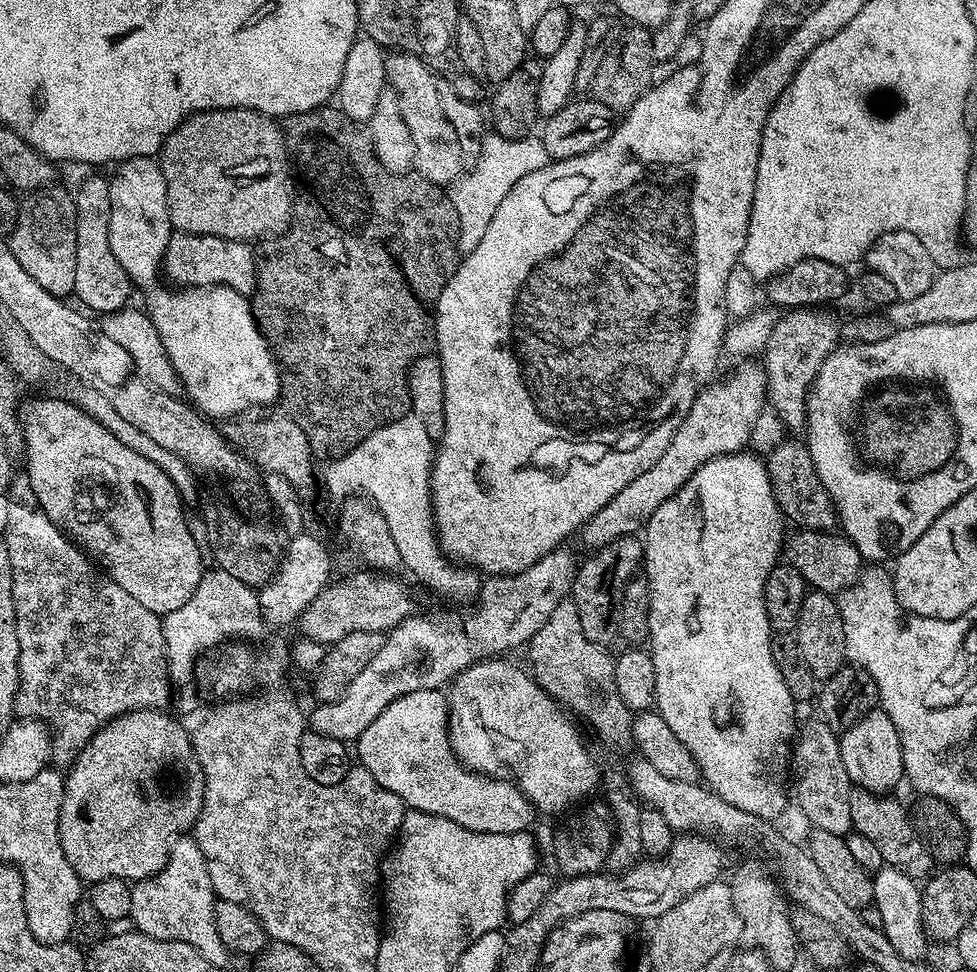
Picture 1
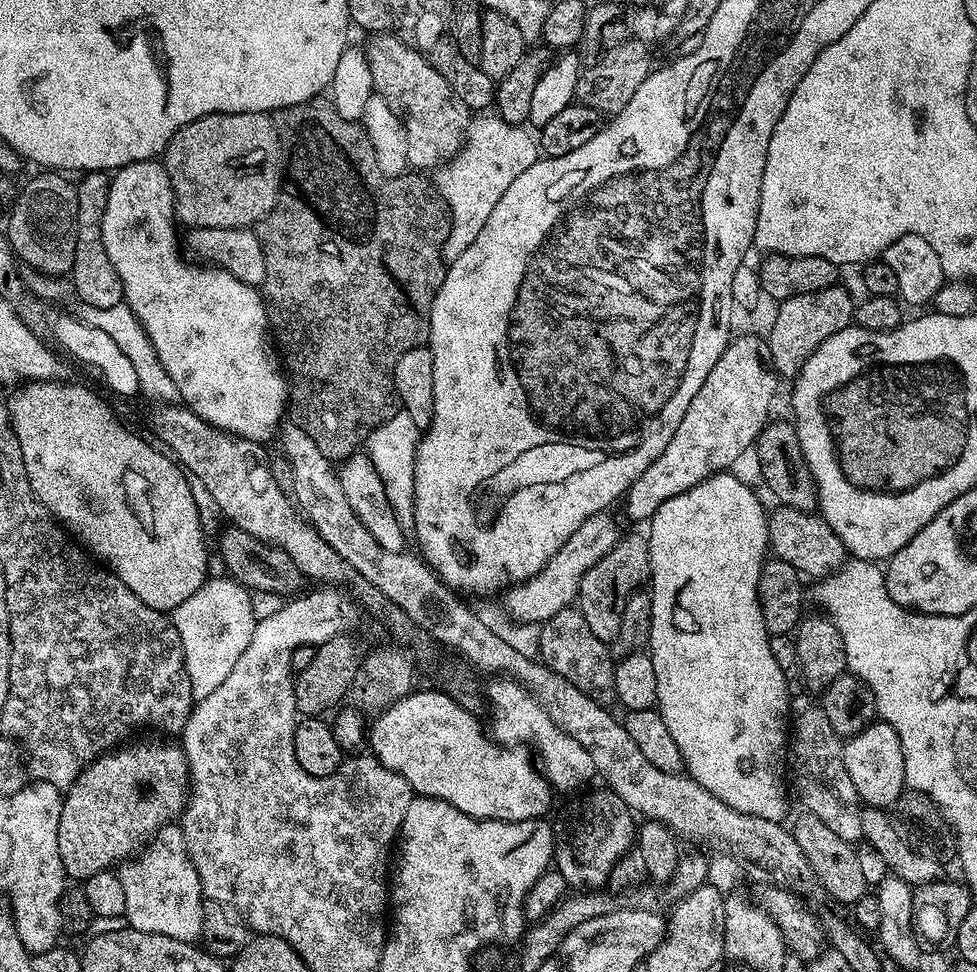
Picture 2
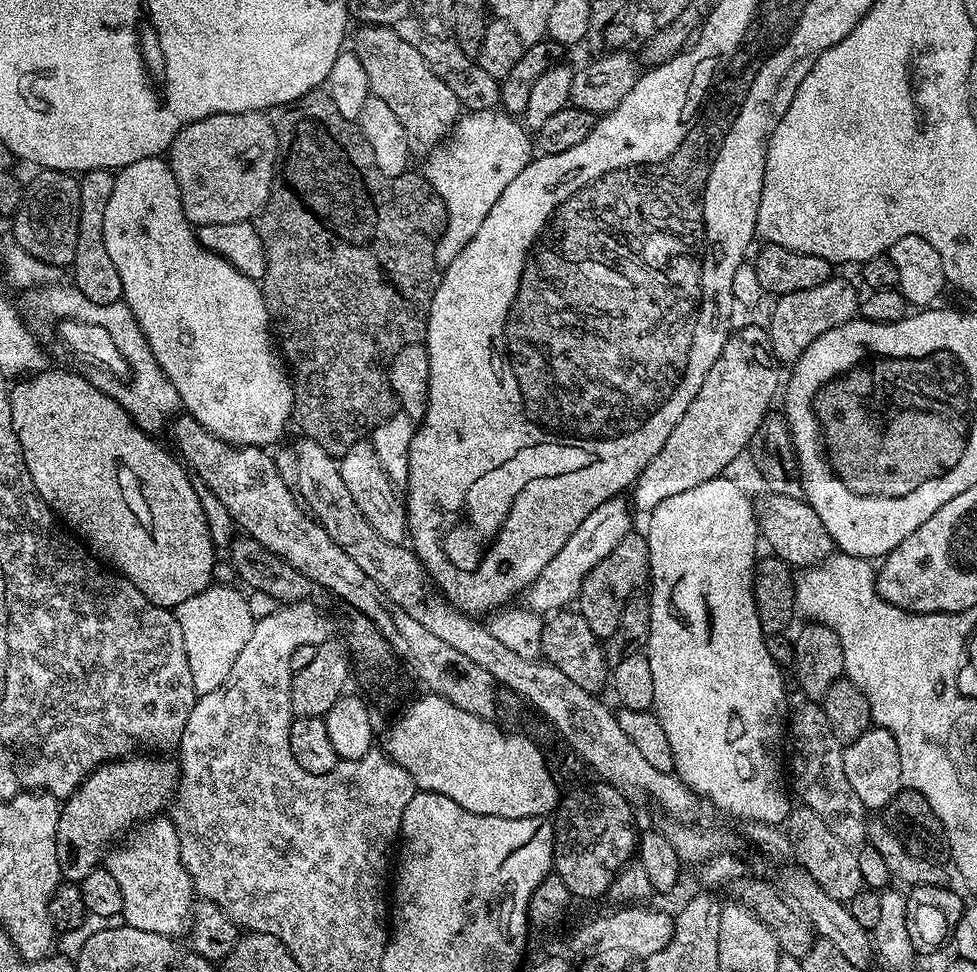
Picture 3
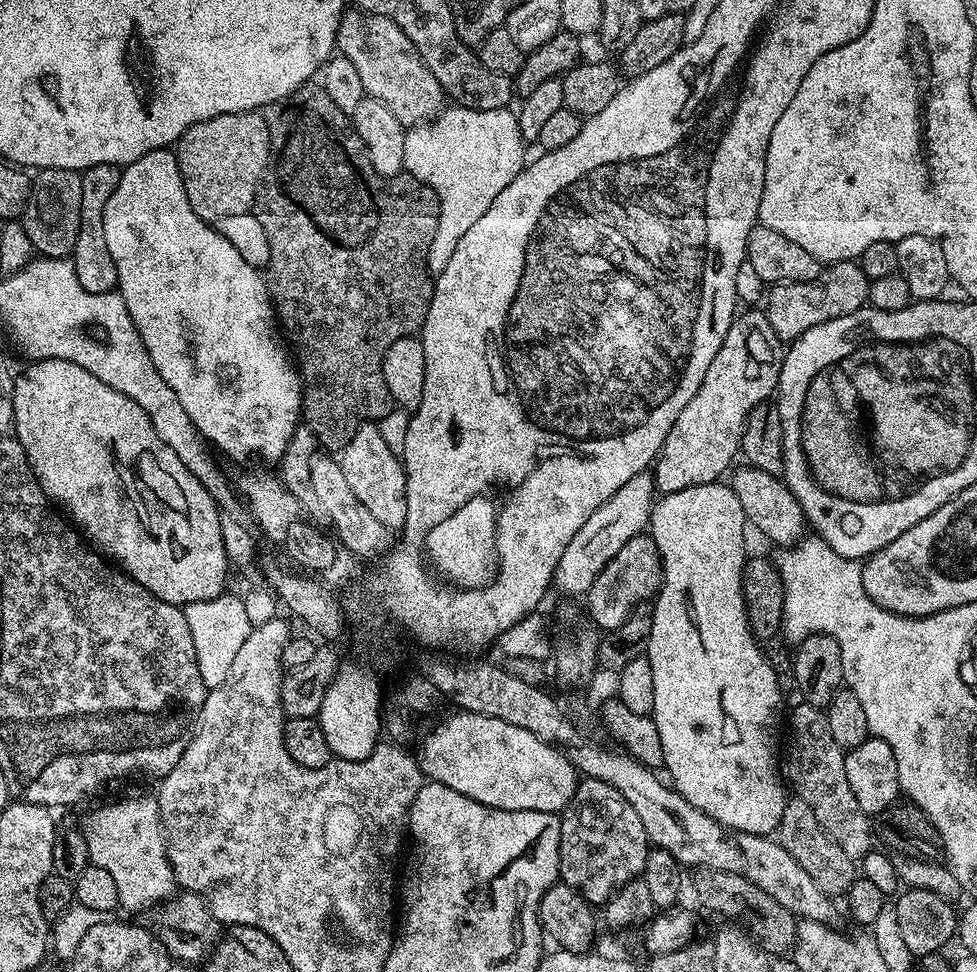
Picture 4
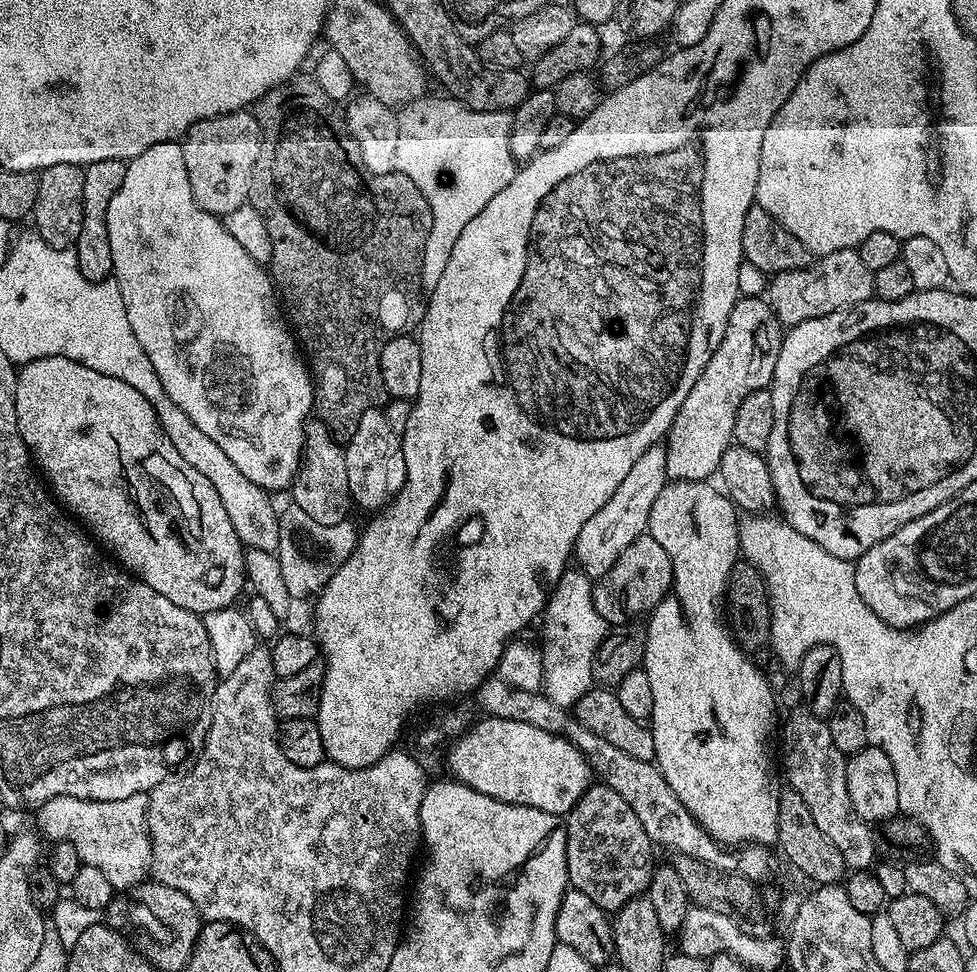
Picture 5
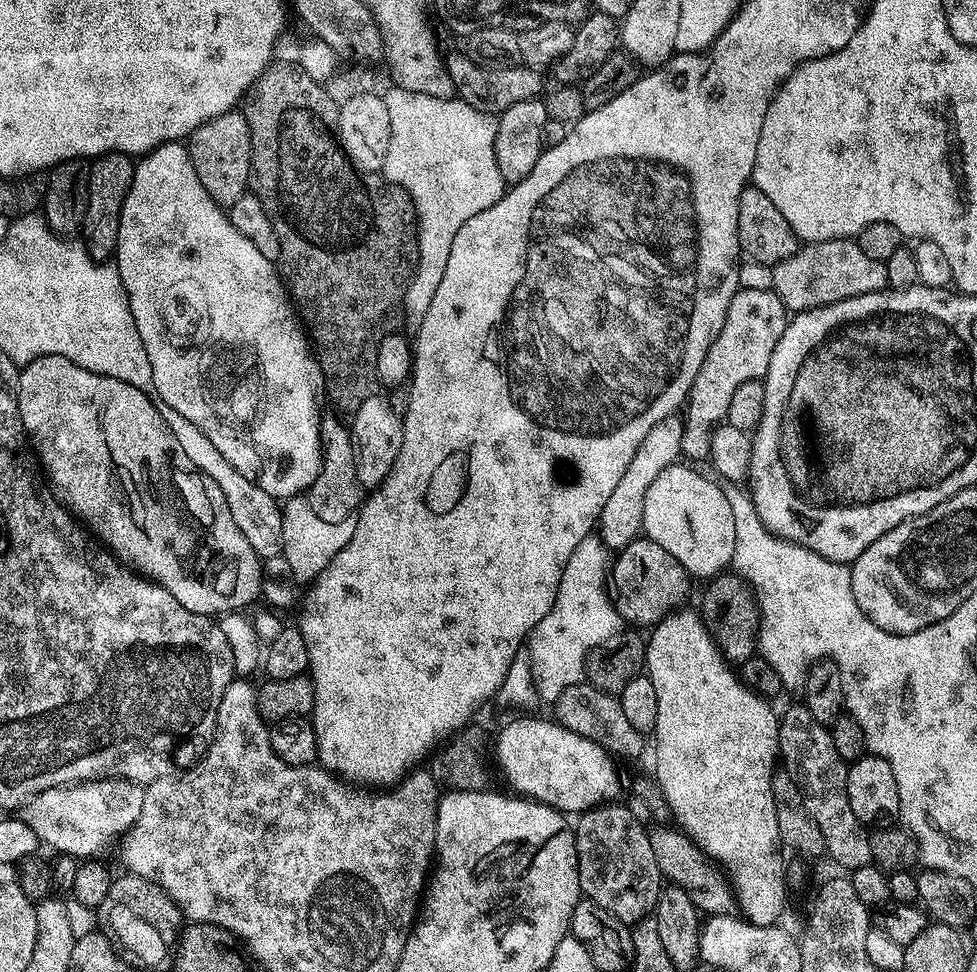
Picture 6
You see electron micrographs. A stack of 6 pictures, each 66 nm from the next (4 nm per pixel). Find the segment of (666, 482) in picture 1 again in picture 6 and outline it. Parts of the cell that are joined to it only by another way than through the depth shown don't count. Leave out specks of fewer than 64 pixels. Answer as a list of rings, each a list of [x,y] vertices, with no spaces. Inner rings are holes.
[[[740,288],[734,298],[730,298],[726,322],[722,322],[722,330],[718,338],[714,338],[702,366],[698,366],[698,374],[690,386],[686,407],[682,412],[684,429],[681,453],[689,456],[689,461],[709,459],[713,435],[728,419],[734,390],[738,390],[738,386],[744,382],[763,381],[770,358],[774,355],[774,346],[778,346],[778,338],[782,338],[789,319],[784,303],[772,290]]]

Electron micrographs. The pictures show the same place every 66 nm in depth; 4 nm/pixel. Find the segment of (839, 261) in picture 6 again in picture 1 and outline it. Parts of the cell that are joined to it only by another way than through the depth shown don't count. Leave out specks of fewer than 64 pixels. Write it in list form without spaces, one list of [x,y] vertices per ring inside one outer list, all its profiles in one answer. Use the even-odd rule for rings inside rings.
[[[788,310],[777,319],[762,353],[764,372],[768,376],[767,403],[780,415],[788,428],[805,427],[808,418],[808,394],[816,380],[824,359],[837,347],[842,328],[832,316],[824,317],[823,311]]]

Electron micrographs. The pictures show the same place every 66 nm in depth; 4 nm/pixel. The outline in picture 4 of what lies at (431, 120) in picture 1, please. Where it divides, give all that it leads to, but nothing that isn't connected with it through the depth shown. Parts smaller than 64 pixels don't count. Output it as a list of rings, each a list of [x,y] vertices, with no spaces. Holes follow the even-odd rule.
[[[351,11],[341,15],[336,48],[339,55],[354,66],[354,74],[362,78],[365,97],[382,102],[382,106],[386,106],[386,110],[405,126],[422,124],[439,116],[446,104],[444,87],[434,74],[430,74],[414,42],[410,42],[390,18],[373,12]]]

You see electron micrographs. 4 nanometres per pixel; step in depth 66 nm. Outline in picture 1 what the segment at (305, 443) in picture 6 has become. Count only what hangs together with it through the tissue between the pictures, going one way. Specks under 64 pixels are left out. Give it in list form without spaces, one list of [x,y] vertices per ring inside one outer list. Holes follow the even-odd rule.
[[[150,156],[130,158],[113,172],[116,173],[110,176],[110,248],[114,258],[118,258],[118,266],[126,270],[133,285],[144,291],[143,307],[154,322],[154,330],[158,330],[158,338],[162,338],[162,346],[166,346],[174,370],[180,375],[184,396],[208,418],[239,418],[253,410],[263,409],[260,408],[263,404],[275,405],[280,398],[282,369],[273,357],[268,339],[260,333],[249,297],[233,288],[213,286],[177,290],[167,283],[160,284],[166,246],[174,229],[166,198],[168,183],[160,169],[159,159]]]

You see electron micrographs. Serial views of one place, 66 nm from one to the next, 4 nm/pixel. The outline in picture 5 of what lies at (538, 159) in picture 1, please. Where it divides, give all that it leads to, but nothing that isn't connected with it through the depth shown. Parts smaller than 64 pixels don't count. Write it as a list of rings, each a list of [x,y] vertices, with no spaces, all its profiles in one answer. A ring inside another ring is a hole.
[[[443,95],[430,96],[411,100],[396,117],[396,172],[408,176],[430,202],[432,225],[420,271],[420,283],[428,290],[438,286],[438,278],[450,262],[450,250],[454,250],[458,234],[466,230],[466,222],[474,222],[486,210],[486,202],[494,194],[502,194],[518,171],[518,162],[510,154],[512,112],[479,112]]]

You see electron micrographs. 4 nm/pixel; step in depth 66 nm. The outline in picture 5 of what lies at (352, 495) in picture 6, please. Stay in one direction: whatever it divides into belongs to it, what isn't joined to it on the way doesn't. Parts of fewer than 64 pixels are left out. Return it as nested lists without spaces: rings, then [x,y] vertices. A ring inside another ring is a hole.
[[[310,418],[304,424],[304,450],[300,471],[292,481],[291,503],[298,505],[324,527],[334,526],[349,519],[348,504],[353,503],[346,478],[346,458],[341,441],[318,418]]]

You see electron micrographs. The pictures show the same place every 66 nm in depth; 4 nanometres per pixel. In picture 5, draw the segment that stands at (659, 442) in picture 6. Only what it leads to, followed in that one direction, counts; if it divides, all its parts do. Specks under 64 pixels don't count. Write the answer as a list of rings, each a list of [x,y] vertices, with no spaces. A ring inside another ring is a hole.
[[[663,443],[650,446],[634,467],[622,478],[618,490],[610,494],[610,502],[582,526],[582,534],[578,534],[574,549],[574,560],[579,571],[585,572],[589,578],[598,578],[618,562],[618,554],[634,542],[634,538],[645,535],[648,532],[650,522],[650,510],[654,510],[654,502],[658,502],[658,494],[662,494],[664,485],[669,483],[668,471],[666,470],[667,447]]]

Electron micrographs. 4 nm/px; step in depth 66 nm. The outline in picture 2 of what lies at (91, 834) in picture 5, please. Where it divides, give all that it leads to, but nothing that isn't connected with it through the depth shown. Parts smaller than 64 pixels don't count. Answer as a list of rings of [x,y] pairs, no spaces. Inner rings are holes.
[[[179,823],[161,828],[137,858],[119,865],[118,875],[126,893],[124,917],[127,927],[146,934],[162,934],[187,944],[203,937],[204,906],[200,878],[188,856],[184,830]]]

